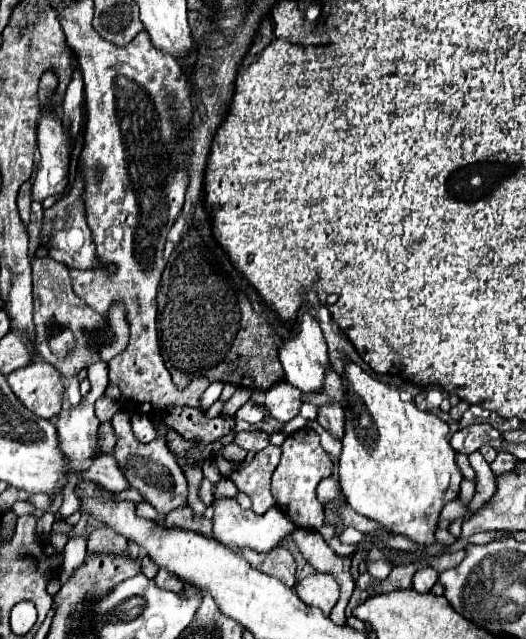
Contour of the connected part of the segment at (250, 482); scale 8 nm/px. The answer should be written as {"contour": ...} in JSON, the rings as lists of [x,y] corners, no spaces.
{"contour":[[[268,445],[266,449],[256,453],[250,463],[248,461],[228,461],[222,457],[222,449],[224,447],[220,447],[214,453],[214,463],[218,471],[222,473],[222,477],[232,479],[238,491],[246,493],[252,499],[252,511],[262,515],[270,507],[274,507],[276,501],[270,495],[270,475],[280,461],[280,447]]]}

